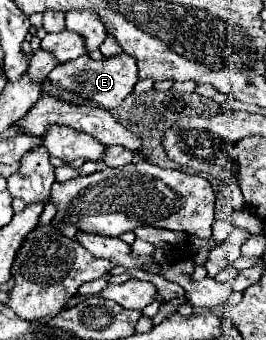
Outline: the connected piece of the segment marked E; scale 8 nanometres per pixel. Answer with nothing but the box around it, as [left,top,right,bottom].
[48,53,138,111]

